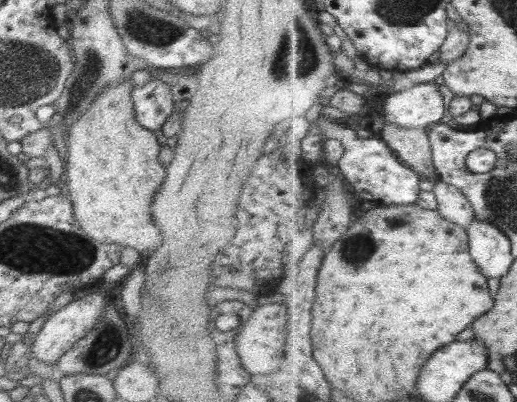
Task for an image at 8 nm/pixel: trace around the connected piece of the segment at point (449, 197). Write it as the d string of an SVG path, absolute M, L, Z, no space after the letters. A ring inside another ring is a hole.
M438 181L432 191L440 215L467 231L475 220L475 211L470 200L456 186L442 181Z

